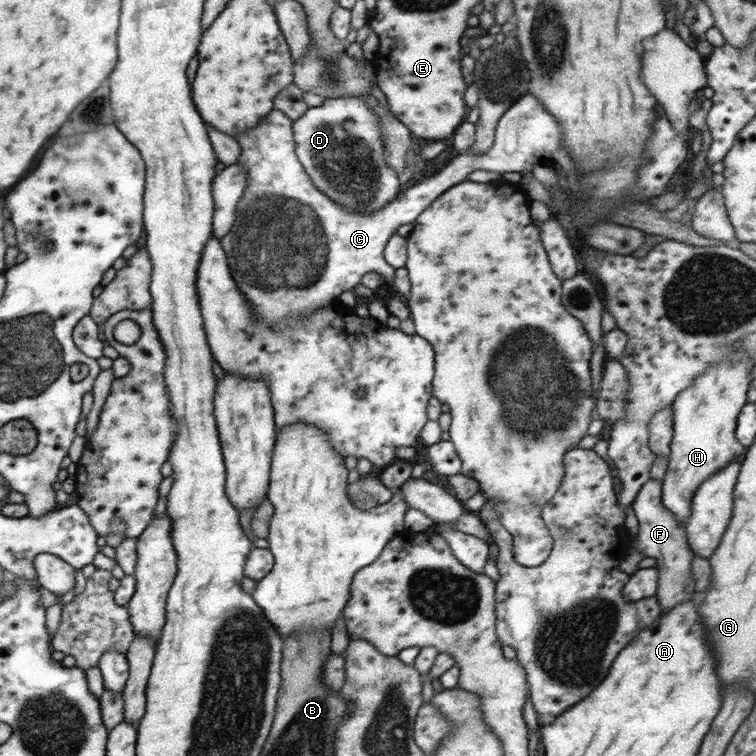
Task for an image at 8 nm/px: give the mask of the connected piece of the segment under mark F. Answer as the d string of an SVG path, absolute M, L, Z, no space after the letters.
M648 479L632 503L632 508L639 522L639 533L631 540L630 554L638 552L645 557L657 560L657 595L655 598L661 606L661 614L667 614L668 609L690 601L696 596L696 584L692 575L692 562L695 556L690 549L685 529L680 528L678 518L662 504L662 483L658 479Z

